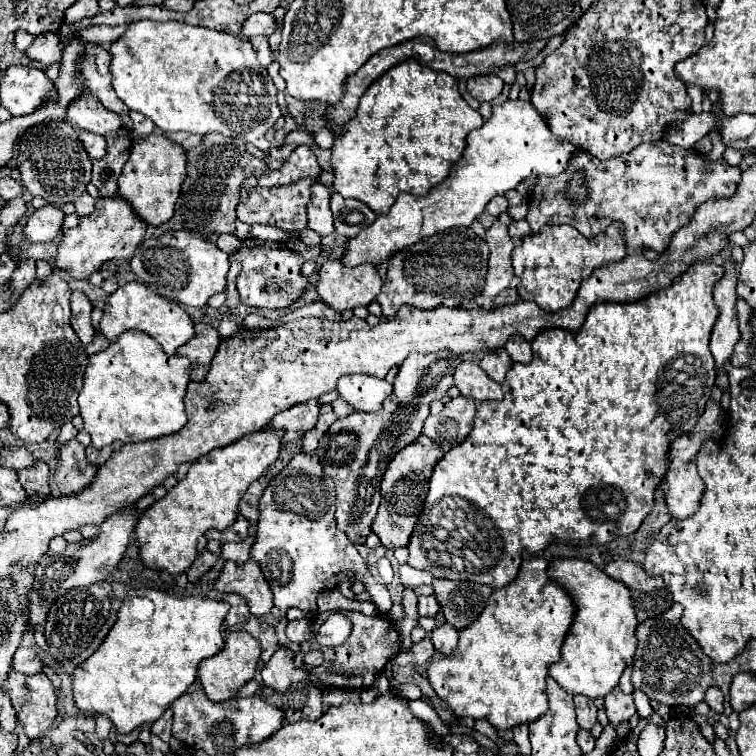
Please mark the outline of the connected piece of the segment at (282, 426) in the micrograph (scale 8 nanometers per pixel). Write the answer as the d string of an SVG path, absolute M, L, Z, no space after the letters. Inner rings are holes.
M309 399L305 403L297 403L289 407L287 411L281 411L273 417L271 427L283 431L283 443L291 443L295 439L301 439L305 431L309 431L319 417L319 399Z

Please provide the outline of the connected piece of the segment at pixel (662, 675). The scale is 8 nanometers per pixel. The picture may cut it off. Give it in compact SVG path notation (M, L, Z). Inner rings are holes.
M675 603L661 617L649 619L649 621L643 621L641 625L637 625L639 647L635 653L633 675L631 675L633 687L647 693L649 699L665 703L669 707L677 707L677 705L695 707L697 703L703 701L705 691L709 687L717 687L723 691L727 715L731 715L731 711L733 711L729 705L731 679L735 673L749 671L749 645L745 647L745 651L737 659L733 659L725 665L715 663L701 651L697 641L683 629L683 625L679 621L681 611L683 611L683 607L679 603ZM663 625L665 625L665 635L663 635Z

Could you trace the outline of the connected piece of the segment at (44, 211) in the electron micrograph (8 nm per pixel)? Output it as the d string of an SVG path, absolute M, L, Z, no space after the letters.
M45 205L45 207L37 209L27 221L25 239L27 241L39 241L39 243L53 241L61 231L63 219L65 219L65 213L59 207Z

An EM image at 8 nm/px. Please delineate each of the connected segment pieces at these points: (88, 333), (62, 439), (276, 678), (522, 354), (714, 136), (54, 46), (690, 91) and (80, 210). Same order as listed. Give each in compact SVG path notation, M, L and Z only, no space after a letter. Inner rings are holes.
M73 291L71 295L71 309L73 309L73 315L71 315L71 327L75 329L77 337L81 339L83 345L91 343L93 341L93 335L95 335L95 329L91 325L91 301L85 297L83 291Z
M67 423L67 425L63 425L63 427L61 427L61 435L59 435L57 439L57 456L59 456L59 449L61 449L61 447L65 445L67 441L74 439L77 434L78 430L73 425L71 425L71 423Z
M279 645L271 661L263 667L261 677L263 677L263 683L271 687L275 693L283 693L293 681L303 681L303 679L315 681L315 675L309 675L307 671L297 669L293 665L293 653L283 645Z
M509 339L505 343L505 351L509 353L509 357L517 363L529 363L531 361L531 343L525 339Z
M711 131L708 136L713 143L713 150L710 153L705 154L702 159L710 161L723 159L723 154L726 150L726 147L725 144L721 141L721 136L719 135L718 131Z
M43 33L35 37L33 45L25 51L25 55L33 61L41 61L43 65L61 61L61 41L57 33Z
M695 85L686 86L687 94L689 95L692 101L692 112L699 114L703 111L702 109L702 100L703 100L703 91L700 87Z
M85 193L85 195L81 195L81 197L75 201L75 207L77 207L77 215L79 215L79 217L85 217L87 213L91 215L93 209L95 209L95 199L93 199L89 193Z

